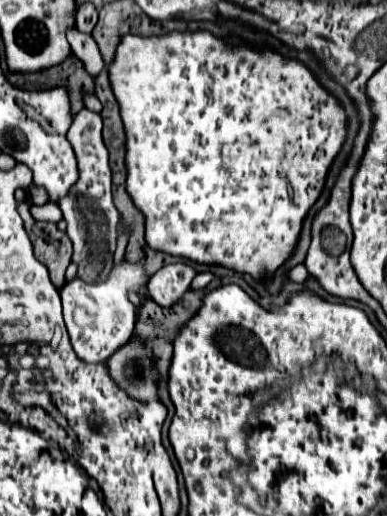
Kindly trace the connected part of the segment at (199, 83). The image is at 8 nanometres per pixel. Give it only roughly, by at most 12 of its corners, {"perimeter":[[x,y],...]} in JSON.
{"perimeter":[[209,32],[109,66],[147,244],[255,278],[346,140],[301,62]]}

